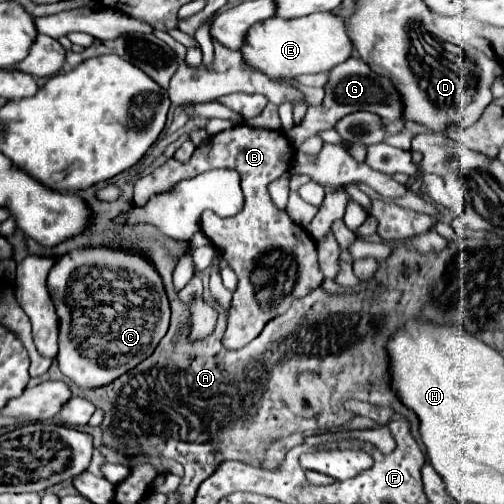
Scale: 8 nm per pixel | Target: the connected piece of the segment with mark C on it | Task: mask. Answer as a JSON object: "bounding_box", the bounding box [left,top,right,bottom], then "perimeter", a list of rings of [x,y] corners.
{"bounding_box":[47,247,170,387],"perimeter":[[[86,247],[66,253],[49,272],[47,289],[51,297],[56,297],[56,313],[60,319],[60,353],[58,363],[66,377],[70,377],[80,387],[100,387],[106,385],[128,369],[134,369],[168,331],[170,303],[160,273],[152,261],[126,247]]]}

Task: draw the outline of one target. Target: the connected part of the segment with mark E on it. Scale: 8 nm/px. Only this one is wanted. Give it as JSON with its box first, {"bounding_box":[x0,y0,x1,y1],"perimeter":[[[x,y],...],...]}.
{"bounding_box":[242,11,354,79],"perimeter":[[[324,11],[300,19],[272,17],[268,21],[252,25],[242,53],[246,63],[254,69],[266,73],[272,79],[284,79],[304,73],[328,73],[338,63],[346,61],[352,55],[352,49],[354,45],[346,31],[346,19],[334,15],[332,11]]]}

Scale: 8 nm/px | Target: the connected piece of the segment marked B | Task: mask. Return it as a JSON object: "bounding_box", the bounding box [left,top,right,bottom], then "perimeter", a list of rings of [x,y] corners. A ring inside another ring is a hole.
{"bounding_box":[134,125,324,349],"perimeter":[[[236,125],[196,147],[188,163],[168,159],[152,173],[134,181],[134,203],[142,207],[152,195],[172,189],[172,183],[190,179],[204,171],[228,167],[240,173],[242,191],[246,197],[244,209],[238,215],[226,219],[218,217],[211,210],[204,211],[202,215],[202,233],[212,241],[212,245],[220,251],[220,257],[238,277],[238,287],[234,291],[232,309],[228,315],[228,329],[222,337],[222,345],[226,349],[242,349],[248,345],[262,333],[270,319],[288,311],[292,297],[304,297],[324,281],[318,269],[316,243],[300,225],[288,217],[288,213],[282,213],[274,207],[266,189],[270,181],[286,173],[290,153],[292,145],[282,131]]]}

